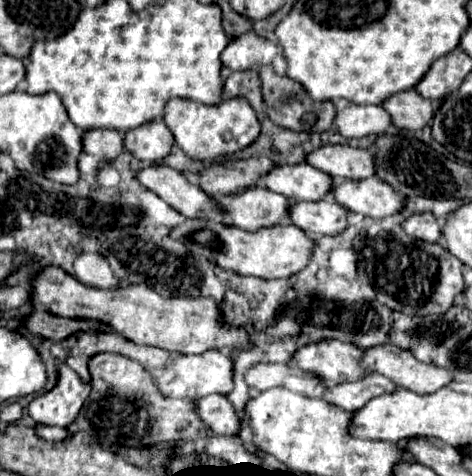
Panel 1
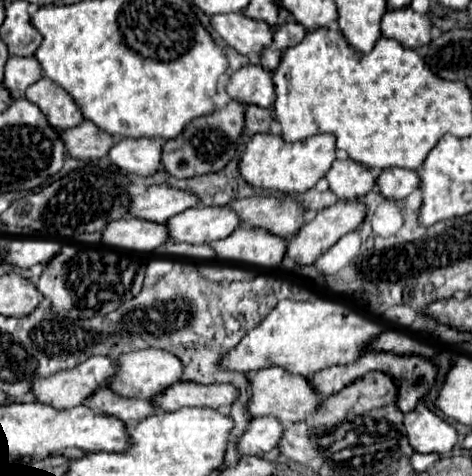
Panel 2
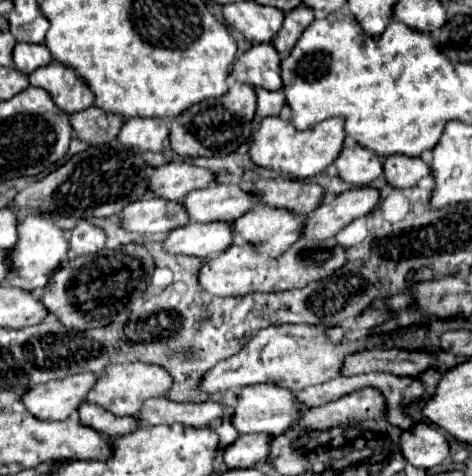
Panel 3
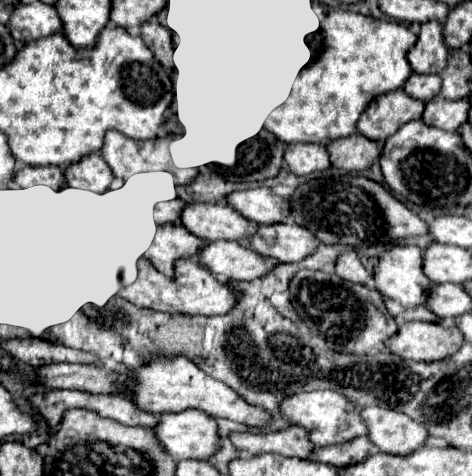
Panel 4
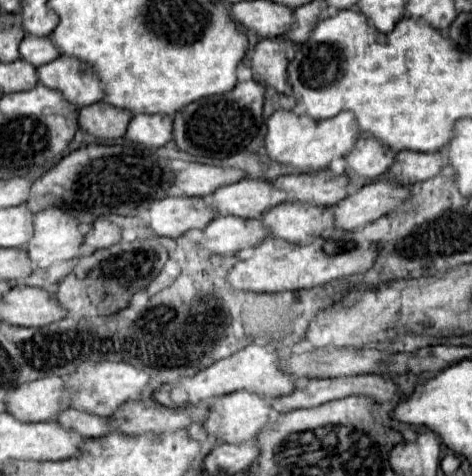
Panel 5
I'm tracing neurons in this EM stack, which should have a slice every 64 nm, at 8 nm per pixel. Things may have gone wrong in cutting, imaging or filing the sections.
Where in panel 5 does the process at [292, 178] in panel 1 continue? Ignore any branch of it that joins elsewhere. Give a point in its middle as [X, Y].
[250, 198]

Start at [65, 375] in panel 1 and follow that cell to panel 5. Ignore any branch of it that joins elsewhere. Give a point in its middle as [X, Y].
[416, 460]

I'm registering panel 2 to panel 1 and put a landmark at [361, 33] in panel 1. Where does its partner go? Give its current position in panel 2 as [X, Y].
[135, 67]

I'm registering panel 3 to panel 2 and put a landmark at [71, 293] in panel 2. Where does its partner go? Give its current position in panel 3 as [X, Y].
[67, 309]

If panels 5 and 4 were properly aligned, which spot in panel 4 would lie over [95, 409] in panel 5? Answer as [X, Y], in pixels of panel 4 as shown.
[344, 439]

